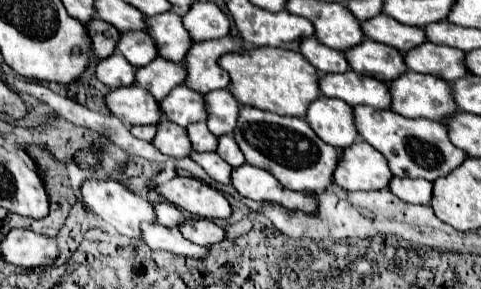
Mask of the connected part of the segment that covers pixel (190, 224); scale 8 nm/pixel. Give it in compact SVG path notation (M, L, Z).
M186 217L186 221L178 227L180 233L188 239L194 241L196 245L214 245L226 239L224 231L210 219L200 219L200 217Z

